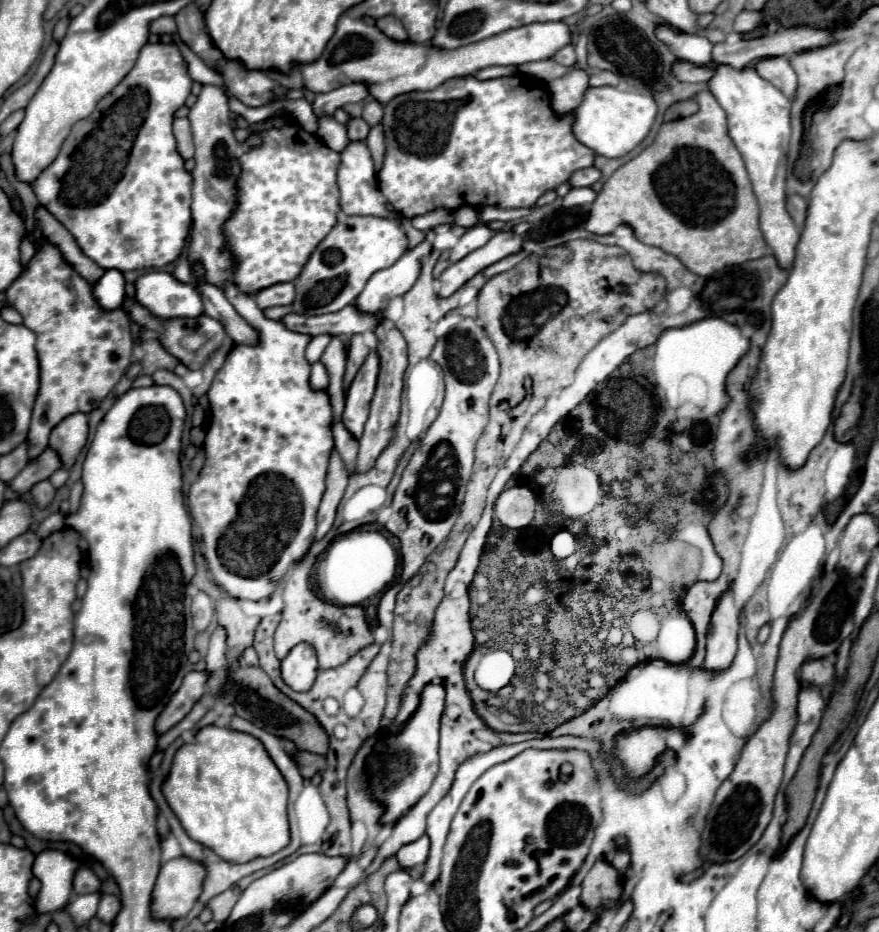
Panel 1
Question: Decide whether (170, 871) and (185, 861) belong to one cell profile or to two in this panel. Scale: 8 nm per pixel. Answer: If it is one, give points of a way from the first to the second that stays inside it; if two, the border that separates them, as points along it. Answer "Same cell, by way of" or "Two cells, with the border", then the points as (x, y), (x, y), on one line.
Same cell, by way of (177, 868)

